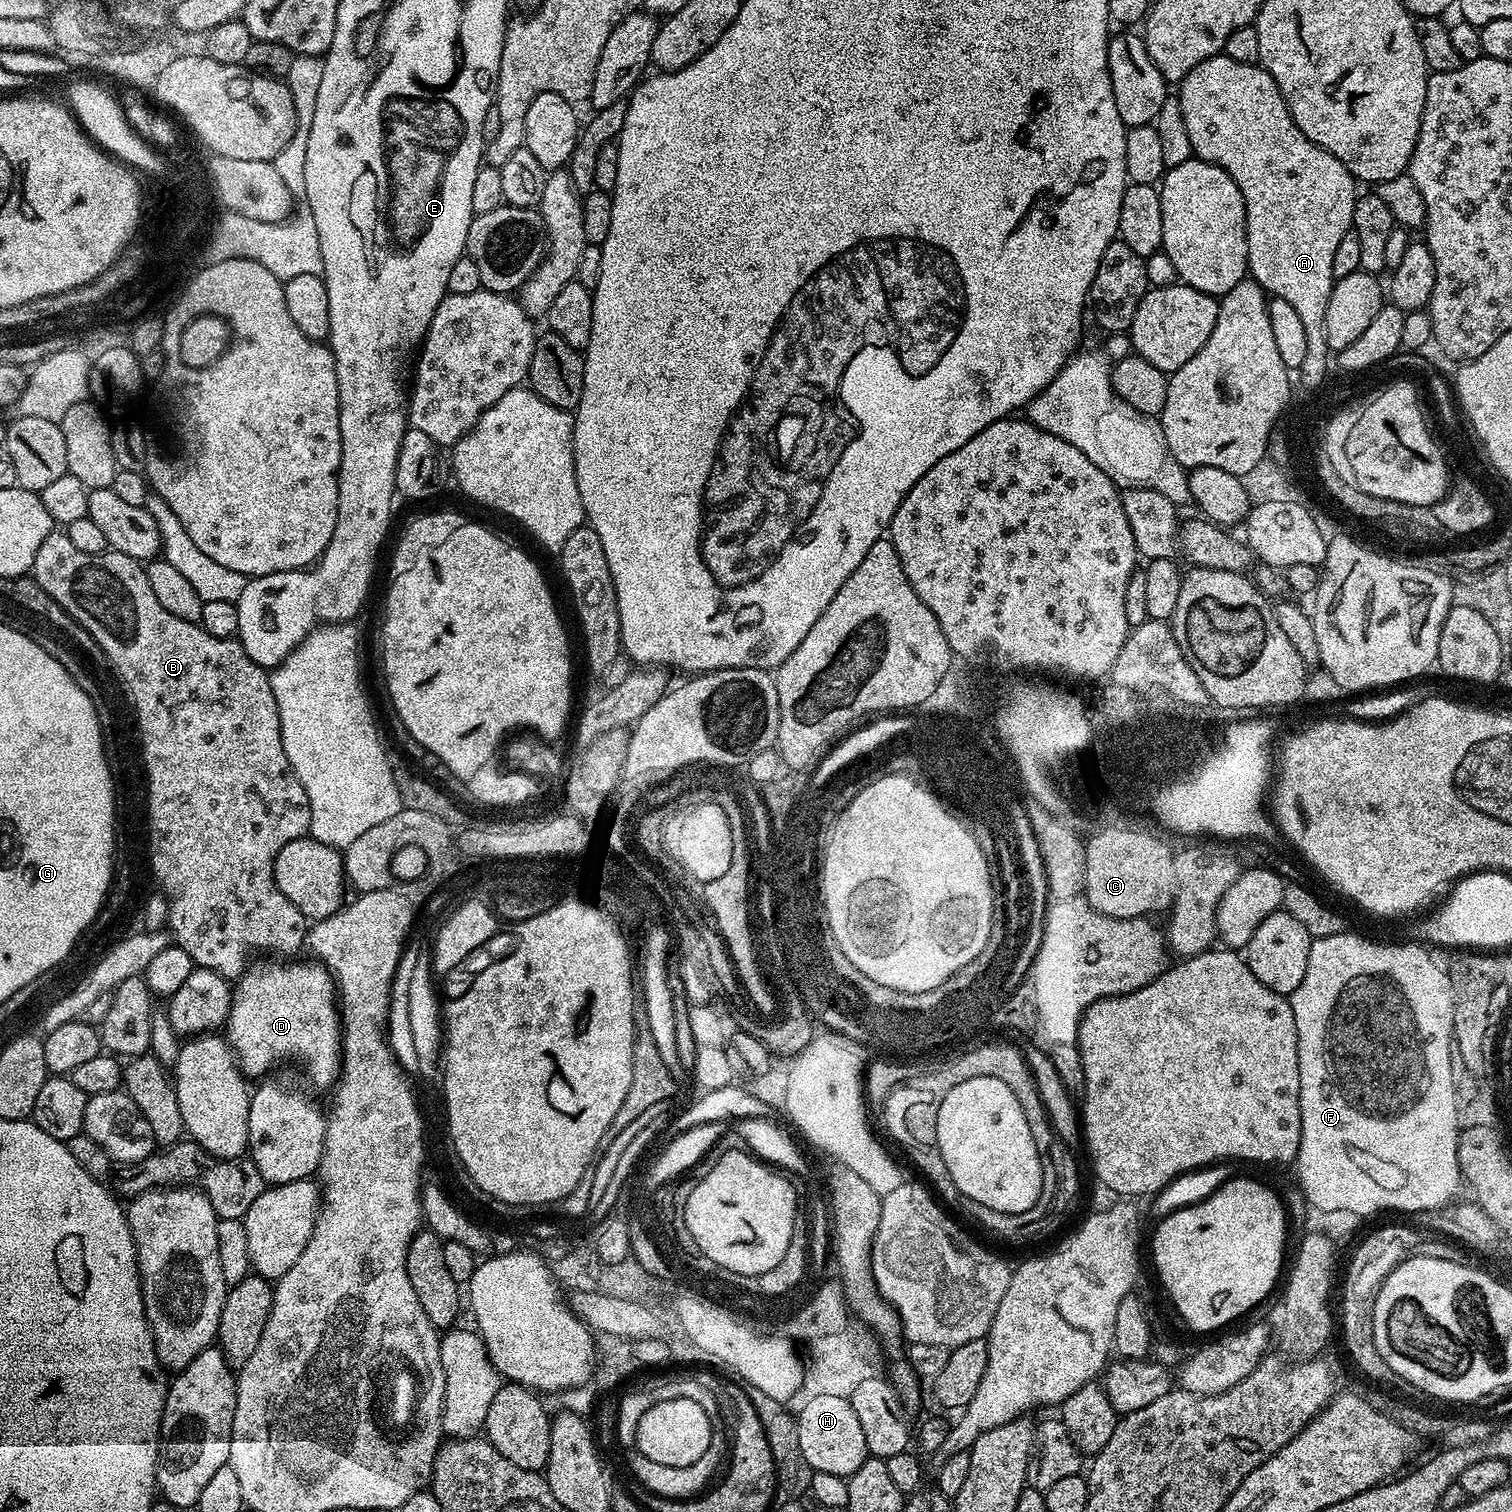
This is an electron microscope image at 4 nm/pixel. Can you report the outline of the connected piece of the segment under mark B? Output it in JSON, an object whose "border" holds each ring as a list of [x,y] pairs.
{"border":[[[54,530],[48,535],[46,542],[38,546],[31,575],[46,594],[56,596],[69,612],[75,613],[91,628],[89,634],[100,648],[103,659],[108,659],[110,668],[120,668],[120,672],[124,672],[124,680],[128,680],[128,688],[132,688],[136,704],[140,704],[140,724],[144,724],[144,748],[148,748],[148,772],[152,772],[152,858],[159,876],[156,882],[159,891],[163,892],[168,900],[167,927],[175,947],[186,950],[195,967],[209,968],[225,978],[236,978],[249,967],[248,955],[251,952],[273,952],[276,955],[273,957],[276,958],[292,958],[300,947],[305,947],[310,921],[301,914],[298,906],[294,906],[294,902],[290,902],[290,898],[286,898],[286,894],[282,894],[282,890],[278,890],[274,878],[274,862],[278,858],[278,850],[282,850],[286,842],[309,835],[312,827],[310,798],[306,798],[306,790],[302,782],[298,782],[282,746],[278,702],[274,702],[274,690],[270,690],[269,673],[253,662],[239,639],[214,637],[213,634],[205,632],[200,624],[174,618],[174,614],[170,614],[166,606],[158,602],[154,590],[150,590],[150,582],[144,570],[145,565],[141,561],[121,552],[109,550],[102,554],[82,554],[82,550],[74,550],[67,534]]]}

